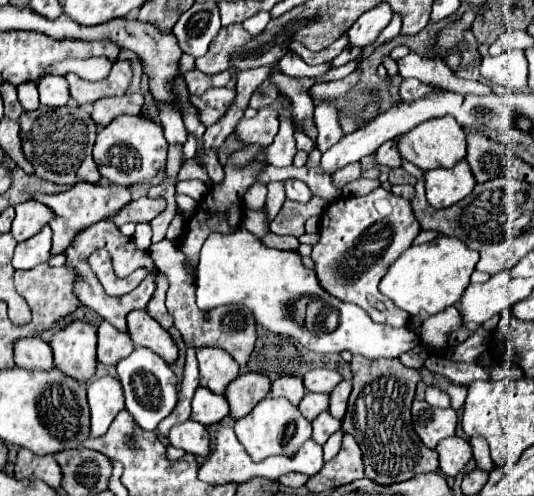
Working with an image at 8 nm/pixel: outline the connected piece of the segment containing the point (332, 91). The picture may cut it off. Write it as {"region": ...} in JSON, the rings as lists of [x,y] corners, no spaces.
{"region":[[[355,70],[341,80],[331,81],[331,83],[315,83],[315,85],[309,89],[309,95],[313,97],[315,103],[333,101],[333,99],[337,99],[337,97],[347,95],[351,88],[359,82],[360,78],[361,72]]]}

